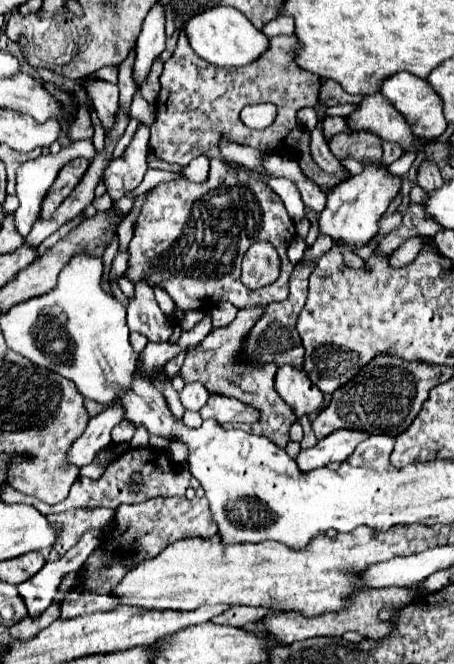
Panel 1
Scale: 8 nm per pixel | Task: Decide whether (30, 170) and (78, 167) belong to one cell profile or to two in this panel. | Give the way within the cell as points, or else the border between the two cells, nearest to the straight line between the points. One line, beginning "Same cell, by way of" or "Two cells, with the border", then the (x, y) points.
Two cells, with the border (39, 220), (40, 204), (43, 202), (44, 196), (51, 188), (51, 185), (55, 182), (59, 171), (67, 163), (78, 158), (85, 158), (90, 162)

